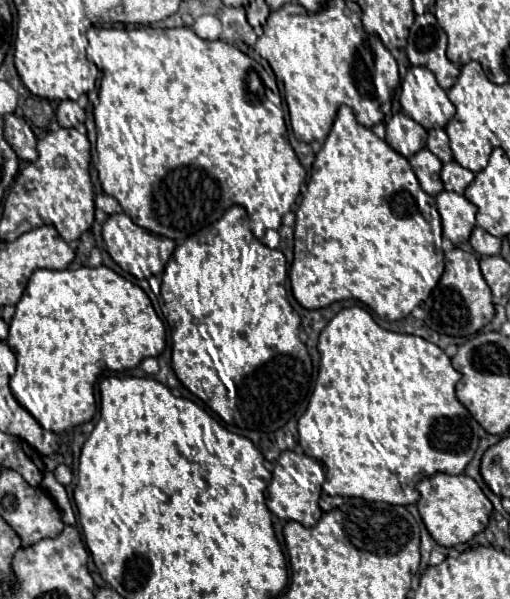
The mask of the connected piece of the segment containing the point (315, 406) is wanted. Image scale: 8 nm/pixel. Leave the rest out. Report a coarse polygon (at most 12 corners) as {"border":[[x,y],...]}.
{"border":[[361,308],[321,330],[299,446],[329,496],[415,504],[483,436],[461,374]]}

